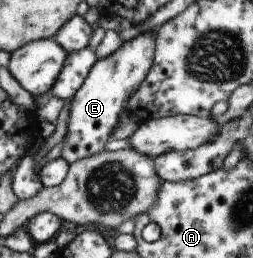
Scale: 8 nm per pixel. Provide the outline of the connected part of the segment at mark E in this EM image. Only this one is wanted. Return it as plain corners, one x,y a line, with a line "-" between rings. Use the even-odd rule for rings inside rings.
148,31
124,41
111,55
99,58
91,67
82,86
70,98
66,132
62,137
60,158
66,164
94,156
104,149
111,134
125,113
128,100
144,81
146,72
152,66
155,51
155,37

